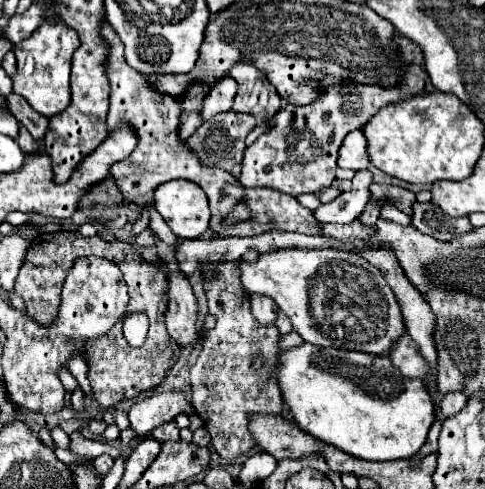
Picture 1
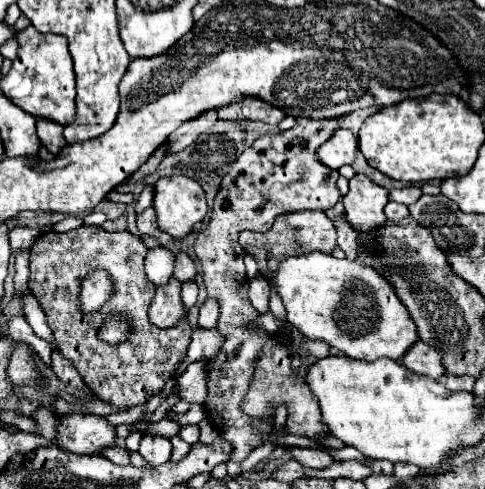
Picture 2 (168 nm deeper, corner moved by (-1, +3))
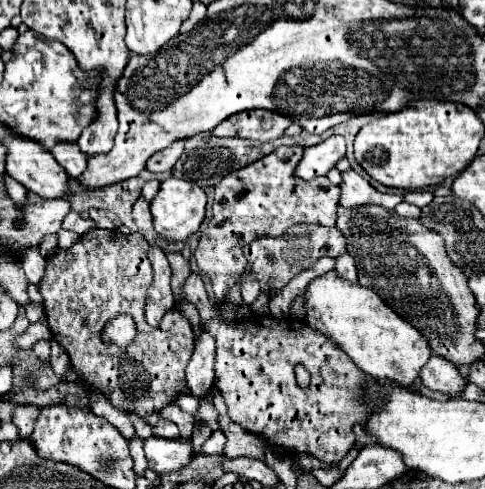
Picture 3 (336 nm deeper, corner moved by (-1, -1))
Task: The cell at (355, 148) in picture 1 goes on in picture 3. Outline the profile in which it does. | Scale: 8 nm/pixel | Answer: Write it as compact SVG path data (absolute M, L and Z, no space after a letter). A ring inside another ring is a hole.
M330 136L328 140L304 148L302 160L298 162L294 176L302 180L312 180L316 176L324 176L336 162L346 154L346 142L342 136Z

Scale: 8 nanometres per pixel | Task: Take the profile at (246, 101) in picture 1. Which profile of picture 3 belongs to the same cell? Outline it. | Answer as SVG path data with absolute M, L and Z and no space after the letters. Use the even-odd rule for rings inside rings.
M244 110L226 118L226 122L218 124L212 134L256 142L272 142L280 138L290 124L290 118L272 110Z

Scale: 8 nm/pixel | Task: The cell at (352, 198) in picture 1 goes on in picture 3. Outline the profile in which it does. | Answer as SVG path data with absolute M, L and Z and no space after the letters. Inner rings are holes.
M348 254L336 258L334 272L336 272L336 276L340 276L340 278L352 282L352 284L356 282L356 266L354 266L354 260L352 260Z

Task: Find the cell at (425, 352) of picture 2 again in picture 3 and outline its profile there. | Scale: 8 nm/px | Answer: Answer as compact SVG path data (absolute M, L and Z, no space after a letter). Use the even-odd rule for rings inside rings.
M432 356L432 360L422 368L420 380L426 388L444 392L448 398L460 398L462 390L466 388L466 382L460 376L458 368L440 356Z

